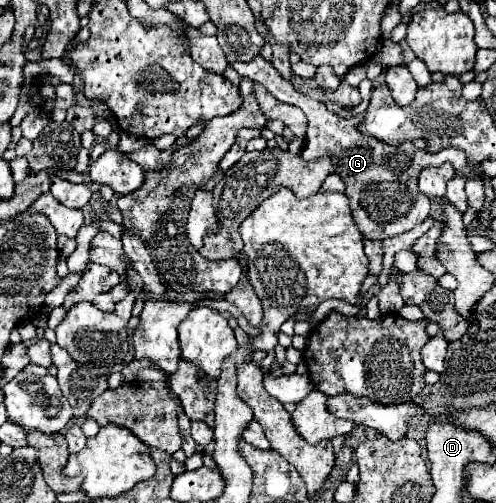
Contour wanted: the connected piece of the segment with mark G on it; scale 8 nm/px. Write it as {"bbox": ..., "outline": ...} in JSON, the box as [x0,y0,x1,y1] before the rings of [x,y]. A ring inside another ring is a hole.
{"bbox":[233,57,467,239],"outline":[[[255,57],[251,63],[235,63],[233,65],[241,77],[249,77],[257,83],[261,83],[273,97],[277,97],[283,103],[299,107],[307,119],[307,135],[305,135],[305,147],[301,151],[301,157],[305,161],[311,161],[315,157],[321,157],[323,153],[329,153],[333,159],[337,175],[347,185],[345,195],[351,201],[353,219],[359,225],[359,231],[365,239],[389,239],[399,233],[405,233],[413,229],[415,225],[423,223],[429,217],[429,197],[423,195],[417,189],[417,175],[419,169],[427,165],[439,165],[453,161],[453,167],[459,169],[459,173],[465,169],[467,159],[463,157],[463,151],[459,149],[441,149],[439,153],[427,153],[423,149],[417,149],[413,143],[403,143],[399,147],[387,145],[375,137],[363,135],[357,131],[357,125],[363,121],[363,115],[343,119],[327,107],[299,91],[291,85],[291,81],[285,81],[273,65],[269,65],[263,57]]]}

